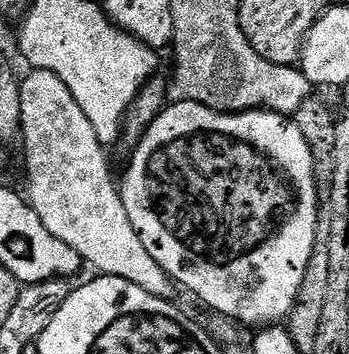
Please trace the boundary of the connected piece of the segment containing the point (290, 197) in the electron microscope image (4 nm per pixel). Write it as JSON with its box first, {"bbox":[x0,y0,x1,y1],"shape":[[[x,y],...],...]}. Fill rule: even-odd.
{"bbox":[119,99,319,330],"shape":[[[178,99],[178,104],[170,103],[157,115],[155,122],[147,130],[145,137],[139,142],[137,149],[131,153],[133,160],[125,172],[125,181],[119,184],[121,201],[127,210],[127,218],[131,218],[131,226],[139,234],[143,246],[147,246],[147,254],[163,266],[163,270],[182,289],[194,292],[209,308],[214,308],[221,316],[229,320],[238,320],[241,324],[250,324],[253,330],[261,330],[266,326],[277,326],[288,317],[289,311],[297,301],[299,290],[303,286],[303,274],[307,274],[307,266],[311,262],[311,254],[319,242],[317,236],[317,175],[315,162],[311,154],[311,146],[307,138],[299,130],[292,119],[280,112],[216,112],[202,104],[190,100]]]}

